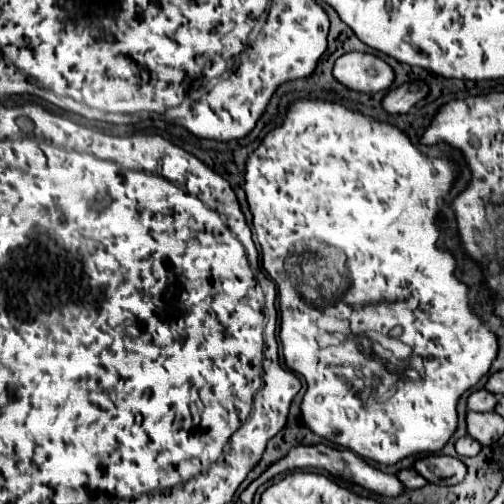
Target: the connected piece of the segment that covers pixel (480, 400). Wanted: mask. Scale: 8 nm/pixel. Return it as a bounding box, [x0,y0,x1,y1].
[468,389,498,411]

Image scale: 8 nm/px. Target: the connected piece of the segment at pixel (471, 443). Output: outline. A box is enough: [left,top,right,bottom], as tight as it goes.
[456,435,482,457]

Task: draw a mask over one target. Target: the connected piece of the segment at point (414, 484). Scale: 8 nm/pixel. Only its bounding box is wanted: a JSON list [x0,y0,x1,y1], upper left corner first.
[398,469,428,489]

